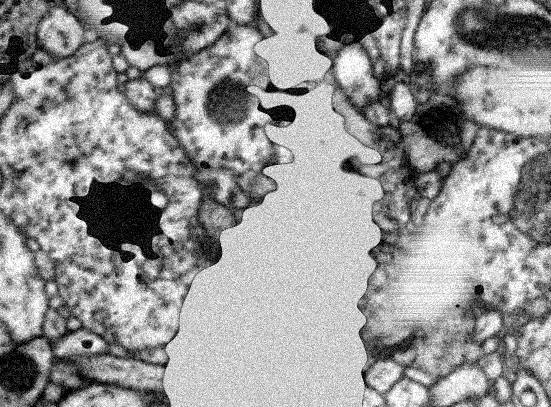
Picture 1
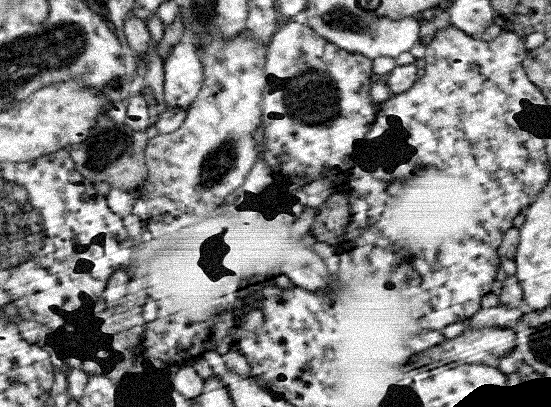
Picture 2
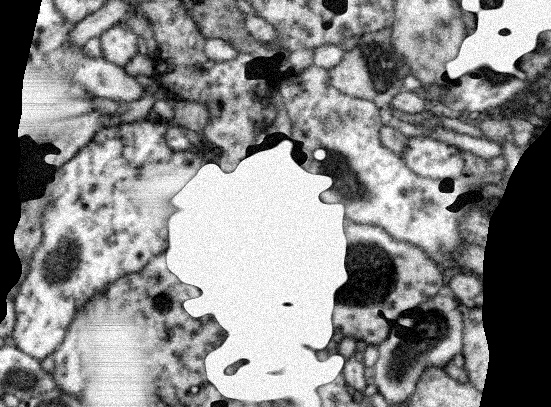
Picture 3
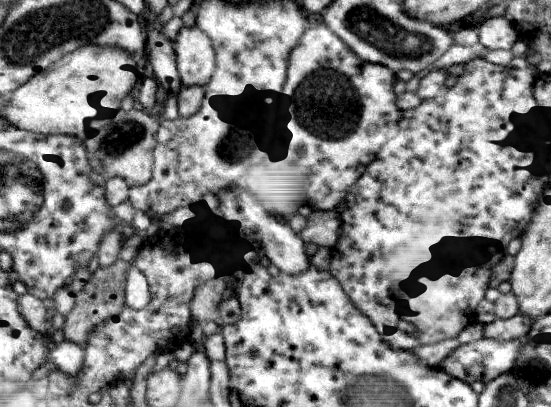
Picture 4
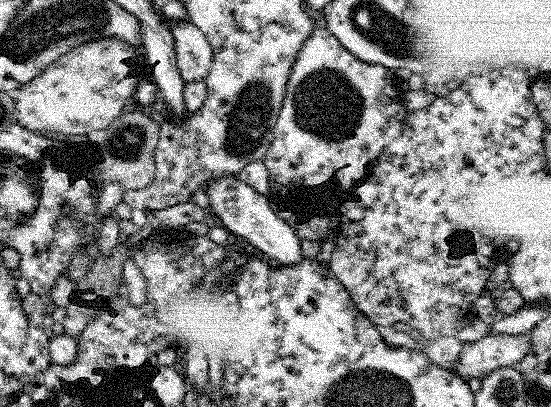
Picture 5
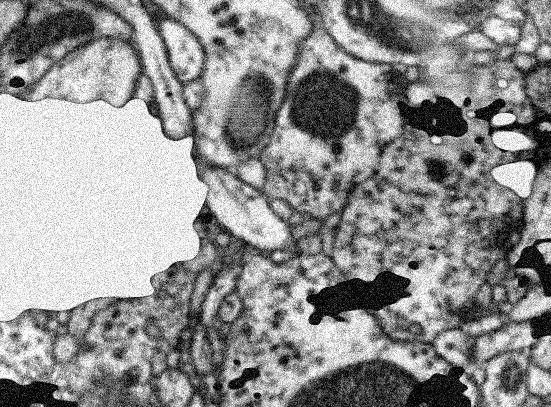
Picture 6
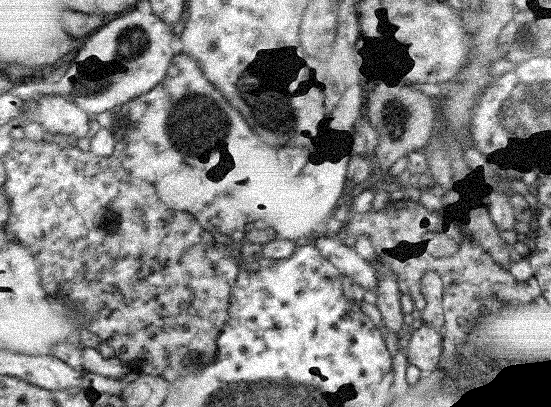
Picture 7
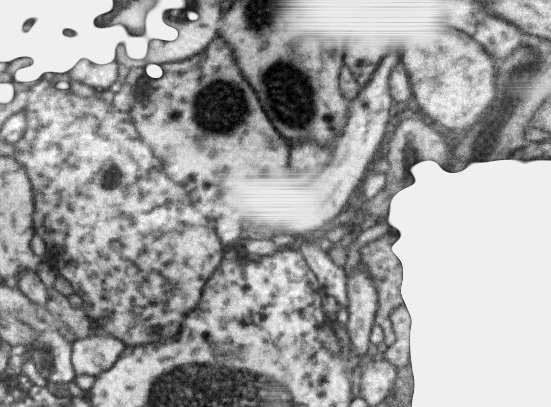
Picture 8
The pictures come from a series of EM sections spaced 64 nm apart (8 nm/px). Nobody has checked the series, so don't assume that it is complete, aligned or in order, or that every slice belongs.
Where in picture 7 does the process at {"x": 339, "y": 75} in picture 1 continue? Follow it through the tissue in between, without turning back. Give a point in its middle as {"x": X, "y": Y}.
{"x": 318, "y": 29}

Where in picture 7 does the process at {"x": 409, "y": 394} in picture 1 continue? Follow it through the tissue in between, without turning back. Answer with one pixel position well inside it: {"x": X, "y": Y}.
{"x": 426, "y": 342}

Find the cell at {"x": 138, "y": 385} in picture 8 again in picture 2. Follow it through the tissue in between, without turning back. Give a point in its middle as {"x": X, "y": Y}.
{"x": 327, "y": 354}

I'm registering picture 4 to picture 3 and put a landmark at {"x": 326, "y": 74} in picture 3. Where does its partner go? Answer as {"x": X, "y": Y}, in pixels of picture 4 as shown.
{"x": 138, "y": 184}

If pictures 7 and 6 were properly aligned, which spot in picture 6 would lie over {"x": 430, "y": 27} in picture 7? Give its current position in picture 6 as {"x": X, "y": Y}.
{"x": 73, "y": 83}

